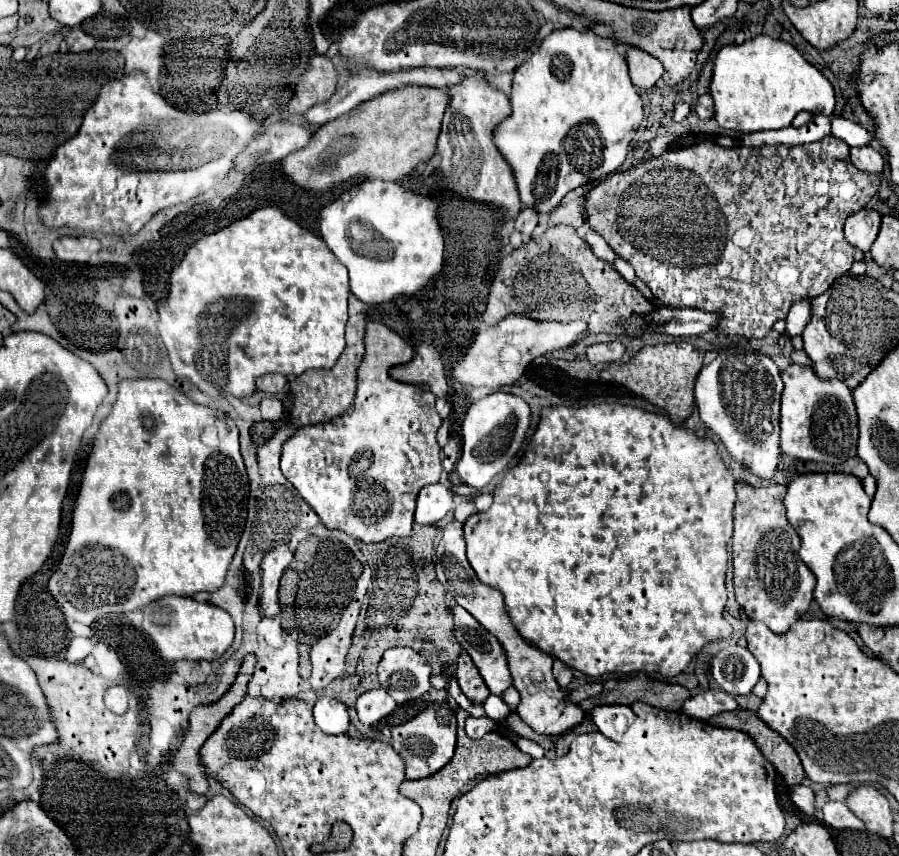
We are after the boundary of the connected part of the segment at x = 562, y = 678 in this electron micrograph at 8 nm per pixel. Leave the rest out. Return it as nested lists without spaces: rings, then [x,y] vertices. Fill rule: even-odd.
[[[554,660],[554,678],[556,678],[556,682],[562,686],[562,688],[566,688],[568,684],[570,684],[570,680],[572,680],[572,668],[568,668],[564,662],[560,662],[560,660]]]

